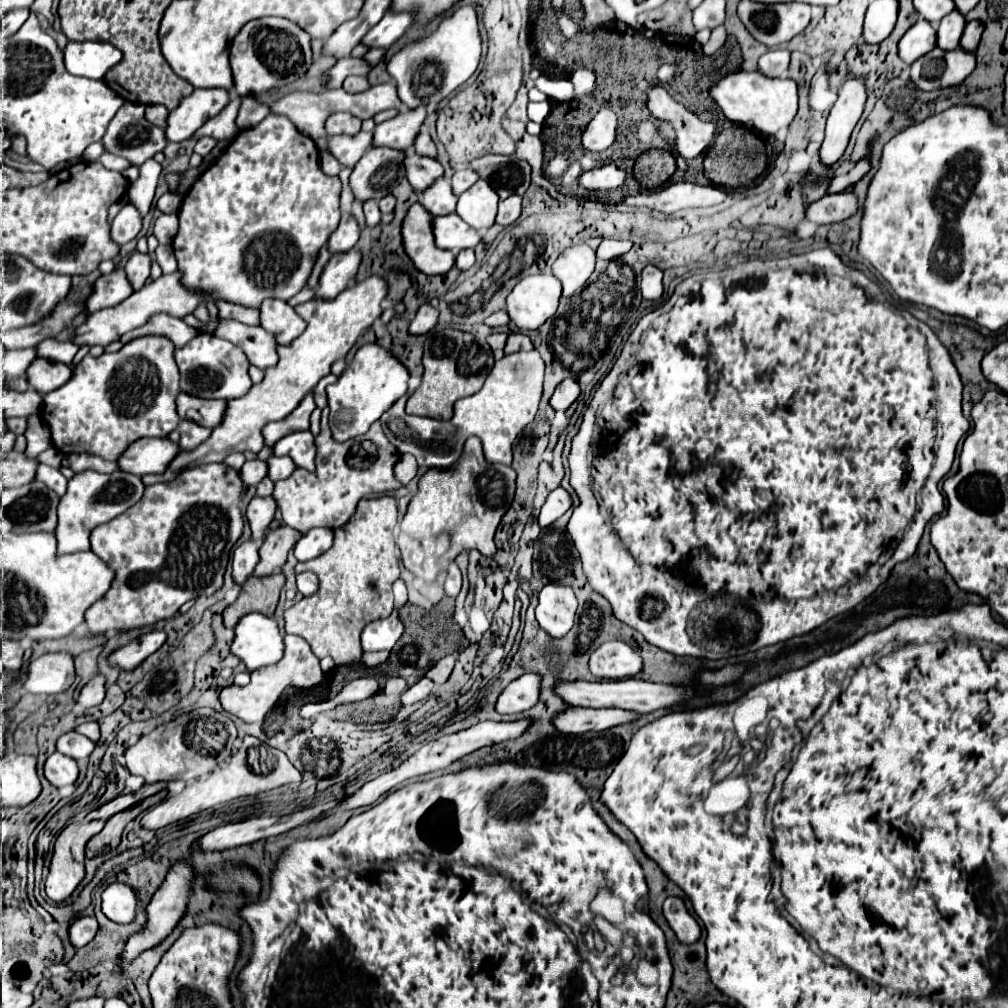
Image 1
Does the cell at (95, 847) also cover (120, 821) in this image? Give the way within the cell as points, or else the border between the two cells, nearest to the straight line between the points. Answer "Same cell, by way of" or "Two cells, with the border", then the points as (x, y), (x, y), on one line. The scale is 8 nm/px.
Same cell, by way of (108, 836)

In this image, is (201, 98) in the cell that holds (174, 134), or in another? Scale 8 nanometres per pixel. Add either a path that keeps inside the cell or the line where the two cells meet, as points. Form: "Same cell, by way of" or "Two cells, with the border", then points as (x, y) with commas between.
Same cell, by way of (181, 133)

